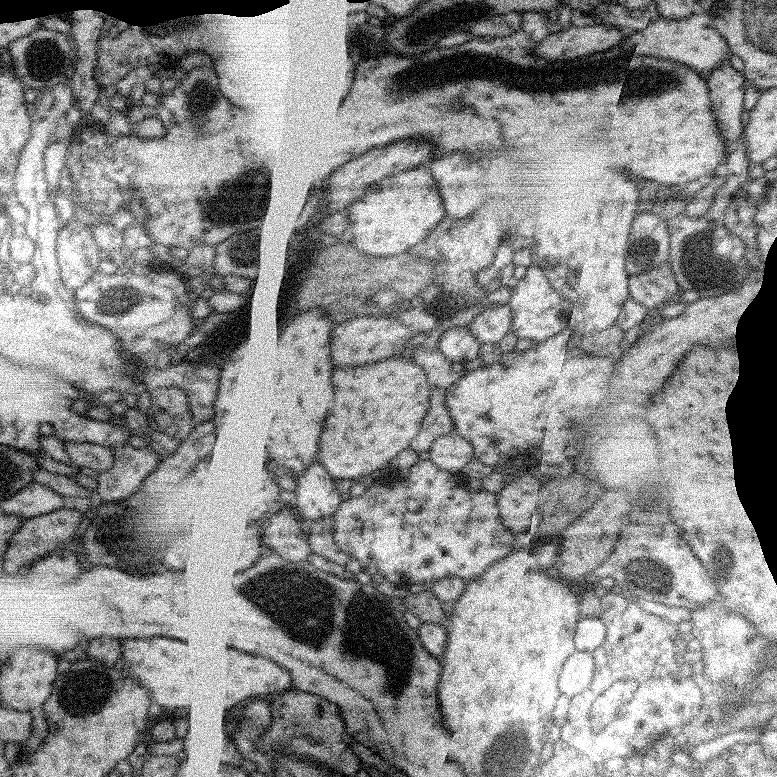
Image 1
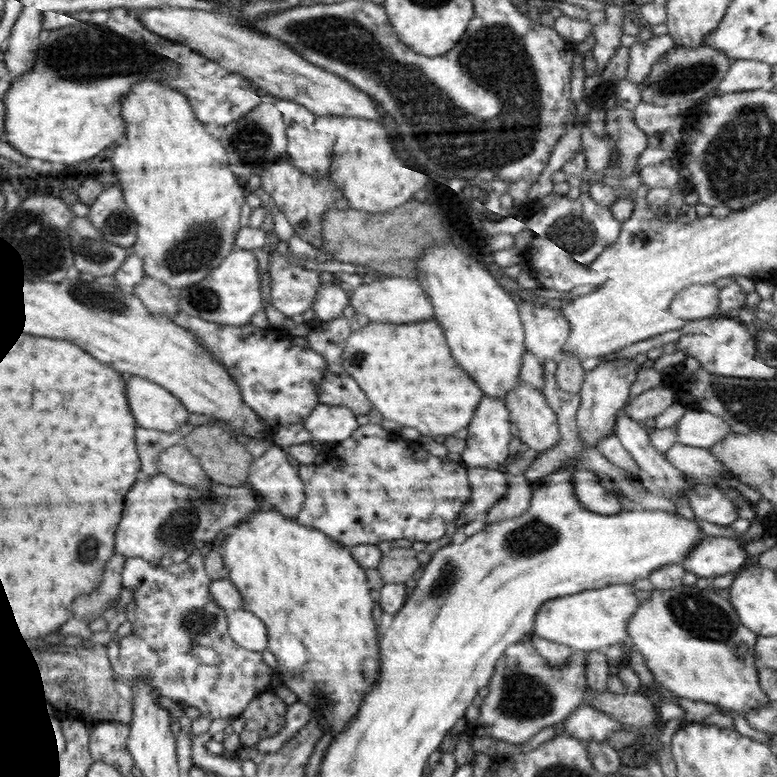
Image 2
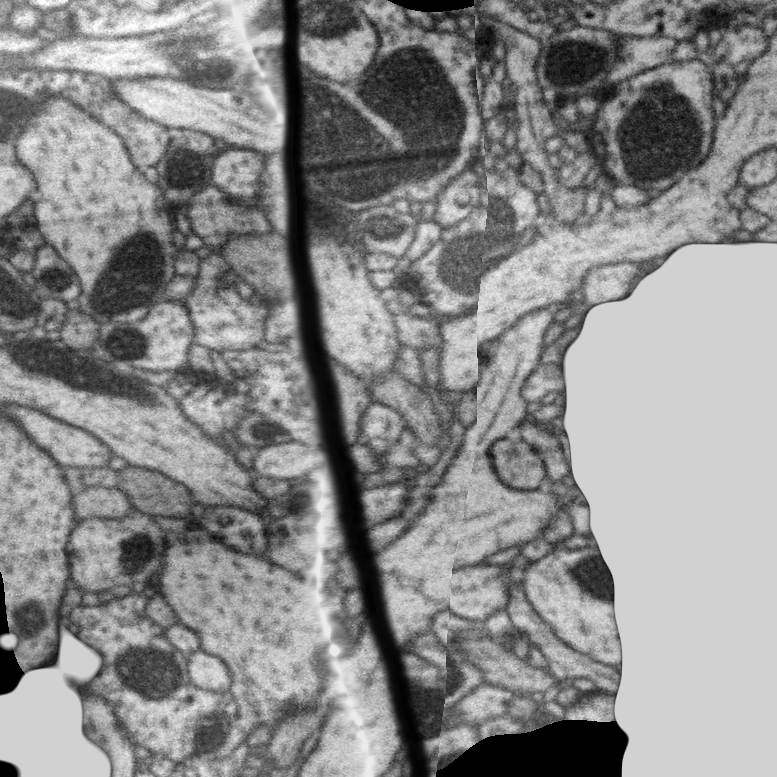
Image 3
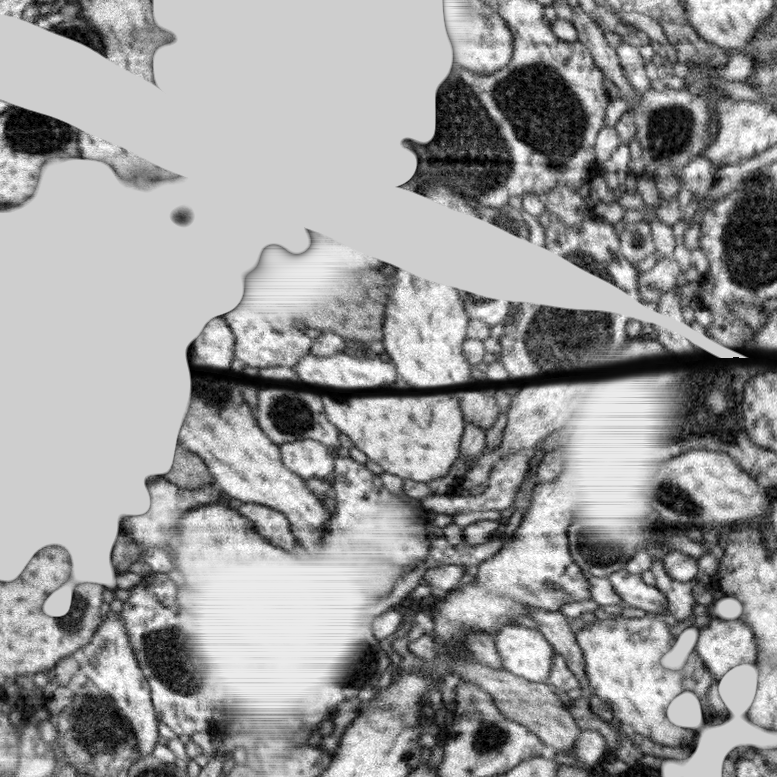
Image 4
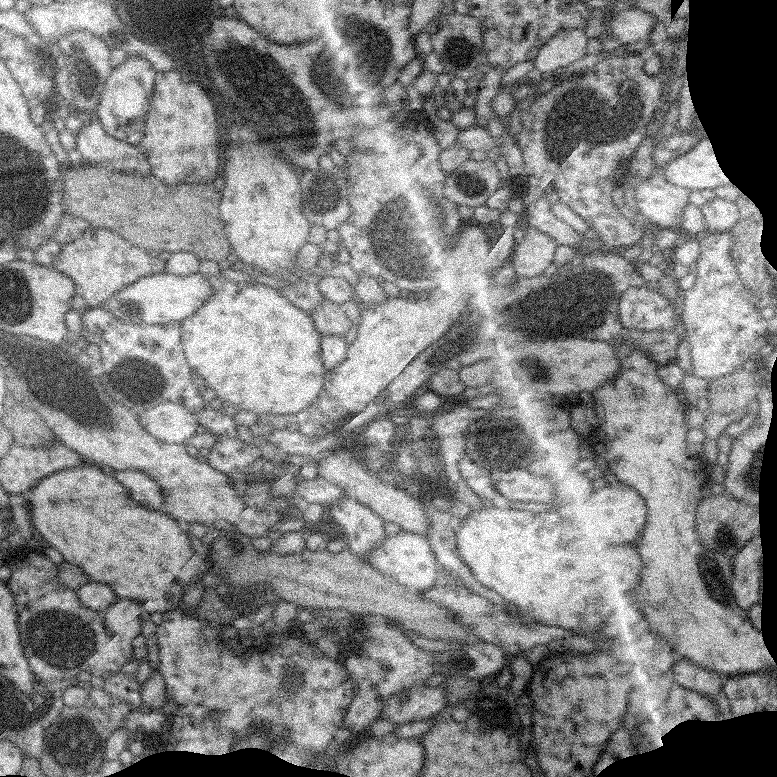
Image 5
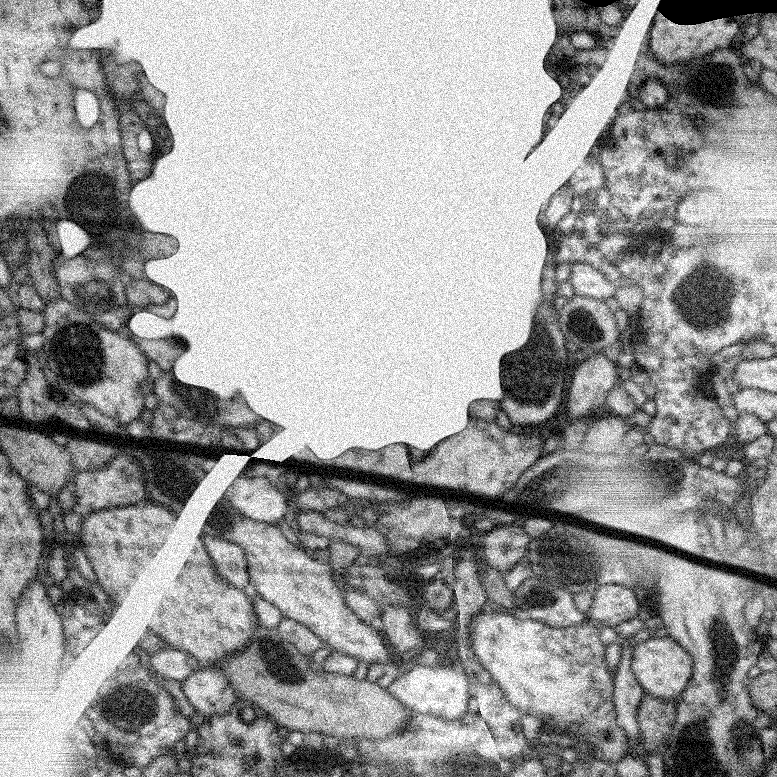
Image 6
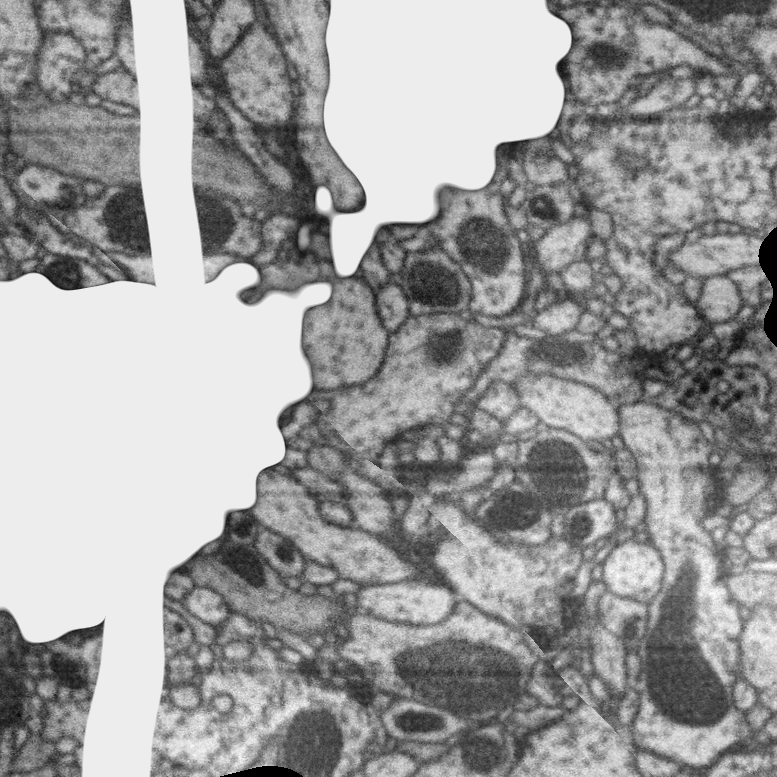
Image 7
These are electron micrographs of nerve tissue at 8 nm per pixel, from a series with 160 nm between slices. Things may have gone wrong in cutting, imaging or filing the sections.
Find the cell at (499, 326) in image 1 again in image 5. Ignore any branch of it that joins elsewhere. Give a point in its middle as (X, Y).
(103, 263)

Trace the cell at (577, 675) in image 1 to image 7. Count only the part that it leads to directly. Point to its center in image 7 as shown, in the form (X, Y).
(207, 604)

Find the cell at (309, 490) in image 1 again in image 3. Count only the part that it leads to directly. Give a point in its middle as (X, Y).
(382, 427)

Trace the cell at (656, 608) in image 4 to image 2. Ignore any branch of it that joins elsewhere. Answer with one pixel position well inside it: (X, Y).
(713, 556)

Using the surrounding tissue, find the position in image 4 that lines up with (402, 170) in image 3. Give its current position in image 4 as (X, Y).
(526, 176)

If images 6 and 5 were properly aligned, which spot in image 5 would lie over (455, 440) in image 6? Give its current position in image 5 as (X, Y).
(360, 327)

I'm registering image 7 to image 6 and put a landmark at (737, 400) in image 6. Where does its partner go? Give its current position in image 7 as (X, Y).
(707, 278)

